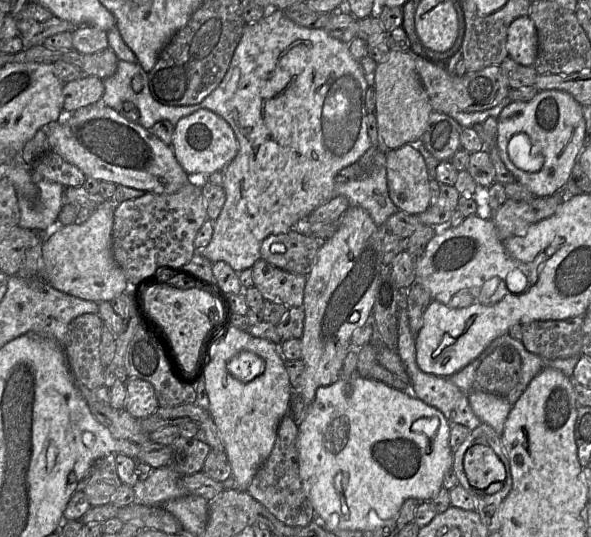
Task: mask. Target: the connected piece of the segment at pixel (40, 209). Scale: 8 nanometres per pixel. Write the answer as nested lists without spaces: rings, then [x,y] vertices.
[[[37,179],[36,200],[17,194],[20,218],[18,226],[43,232],[53,223],[65,204],[65,187],[60,184]]]

